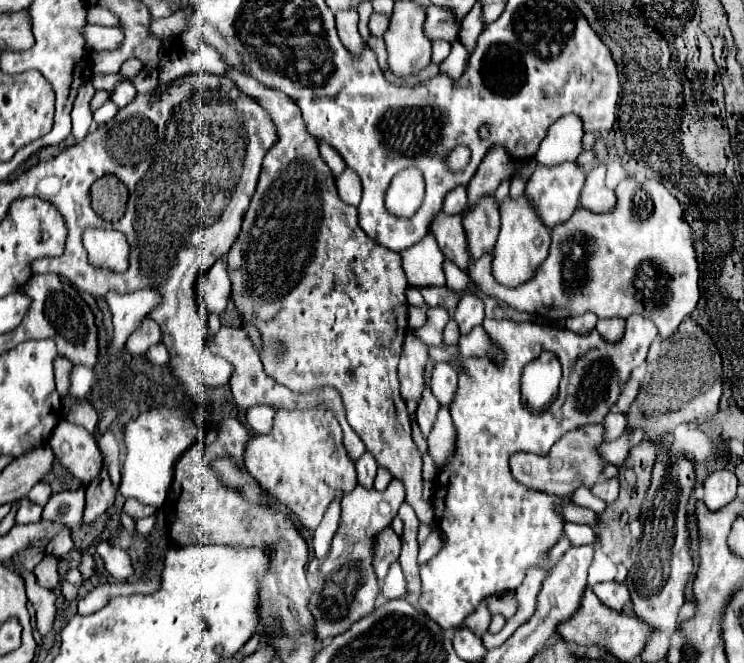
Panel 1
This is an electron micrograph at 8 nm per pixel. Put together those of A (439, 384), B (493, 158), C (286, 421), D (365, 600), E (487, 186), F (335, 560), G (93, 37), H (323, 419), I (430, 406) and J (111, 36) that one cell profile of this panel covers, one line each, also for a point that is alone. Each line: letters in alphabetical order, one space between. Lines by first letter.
A
B E
C H
D F
G J
I

